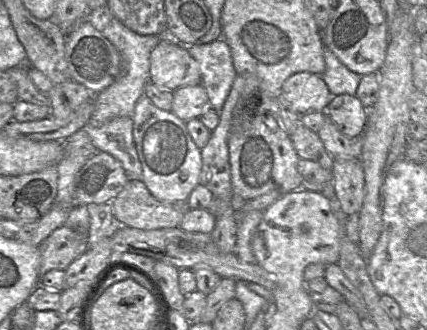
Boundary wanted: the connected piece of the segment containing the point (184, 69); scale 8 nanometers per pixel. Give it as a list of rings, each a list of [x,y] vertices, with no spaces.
[[[169,36],[162,37],[150,54],[150,81],[171,91],[201,84],[199,65],[187,47]]]

